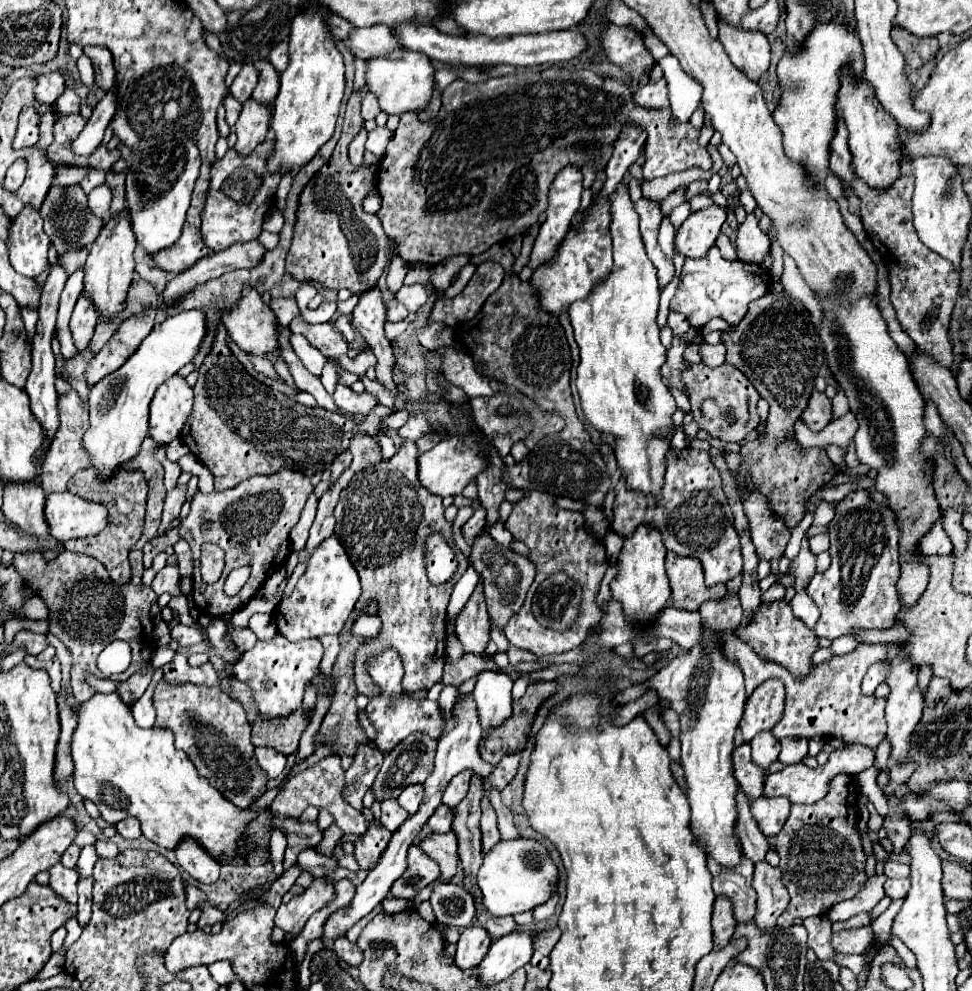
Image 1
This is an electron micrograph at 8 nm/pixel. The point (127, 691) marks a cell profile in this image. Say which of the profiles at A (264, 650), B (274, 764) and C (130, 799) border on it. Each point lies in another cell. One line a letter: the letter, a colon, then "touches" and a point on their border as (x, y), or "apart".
A: apart
B: apart
C: touches (121, 699)

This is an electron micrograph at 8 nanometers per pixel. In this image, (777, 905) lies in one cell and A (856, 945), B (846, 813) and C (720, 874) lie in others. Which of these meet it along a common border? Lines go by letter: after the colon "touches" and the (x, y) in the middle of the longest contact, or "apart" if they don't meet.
A: apart
B: touches (788, 894)
C: touches (754, 890)

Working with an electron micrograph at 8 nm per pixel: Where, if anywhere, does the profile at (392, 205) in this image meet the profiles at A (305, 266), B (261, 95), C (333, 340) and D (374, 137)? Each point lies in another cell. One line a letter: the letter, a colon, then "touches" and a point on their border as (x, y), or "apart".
A: touches (386, 233)
B: apart
C: apart
D: touches (387, 146)

